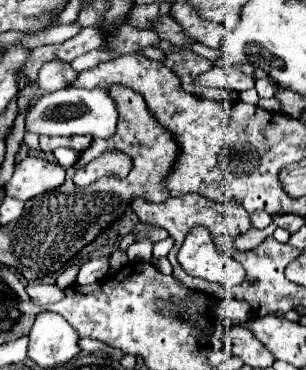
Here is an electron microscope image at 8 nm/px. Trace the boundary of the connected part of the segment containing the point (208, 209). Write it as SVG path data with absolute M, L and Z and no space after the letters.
M188 192L188 194L184 194L184 196L176 196L176 198L168 198L166 202L162 202L162 204L152 204L152 202L148 202L148 200L144 200L144 198L134 198L132 200L132 208L134 208L134 212L136 212L136 216L142 220L142 222L148 222L148 224L156 224L156 226L162 226L162 228L166 228L168 230L168 234L174 238L174 248L170 250L170 254L168 254L168 260L170 260L170 264L174 266L174 276L186 286L186 288L194 288L194 278L192 276L188 276L184 270L180 270L178 268L178 260L176 260L176 254L178 254L187 234L190 231L190 228L194 226L194 224L202 224L202 226L208 226L214 234L220 234L222 230L224 230L224 220L226 220L226 230L228 232L222 232L220 234L220 238L214 238L216 242L234 242L236 238L240 238L242 234L246 234L250 228L252 228L252 222L250 222L250 214L248 212L244 212L244 208L240 206L240 204L232 204L232 202L224 202L224 204L216 204L216 202L212 202L212 200L204 200L204 196L200 196L200 194L196 194L196 192Z

